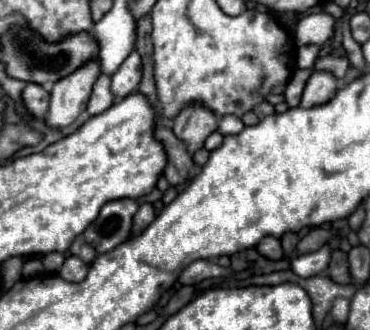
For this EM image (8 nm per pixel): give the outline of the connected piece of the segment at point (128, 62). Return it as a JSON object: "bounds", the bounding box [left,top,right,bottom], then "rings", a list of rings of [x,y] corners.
{"bounds":[112,50,142,98],"rings":[[[132,50],[130,56],[122,62],[122,66],[112,76],[112,94],[116,98],[124,98],[126,94],[138,90],[140,80],[142,80],[142,60],[138,52]]]}

